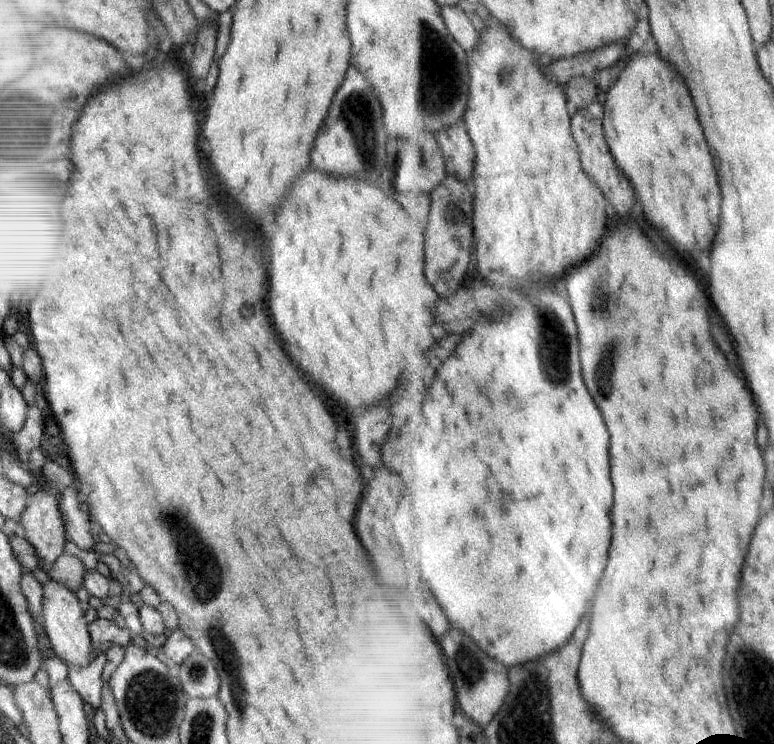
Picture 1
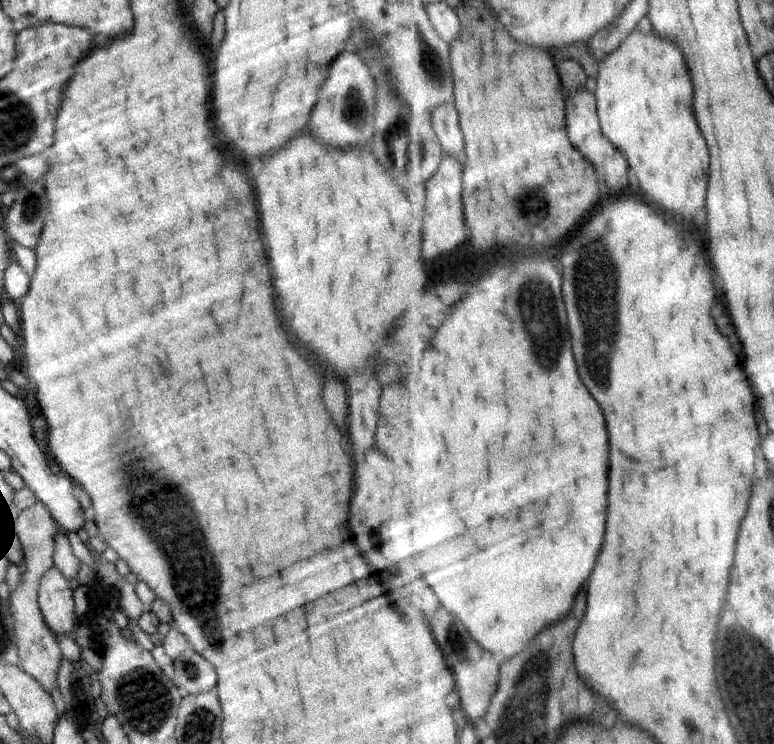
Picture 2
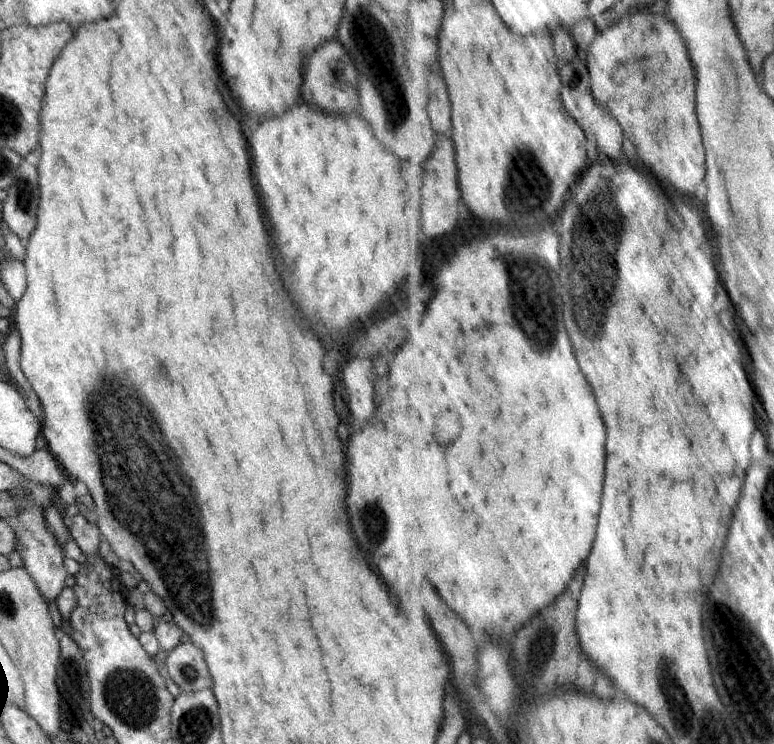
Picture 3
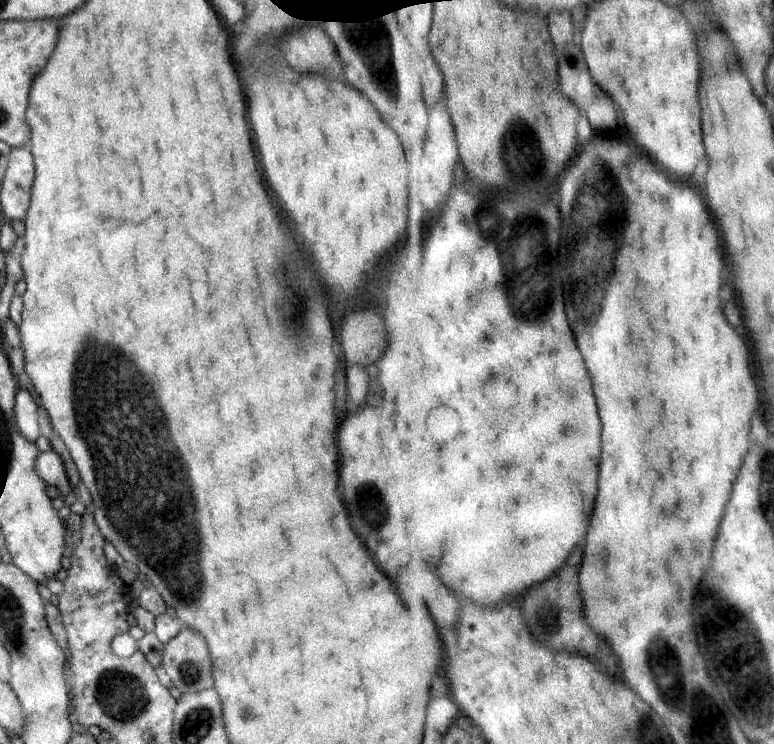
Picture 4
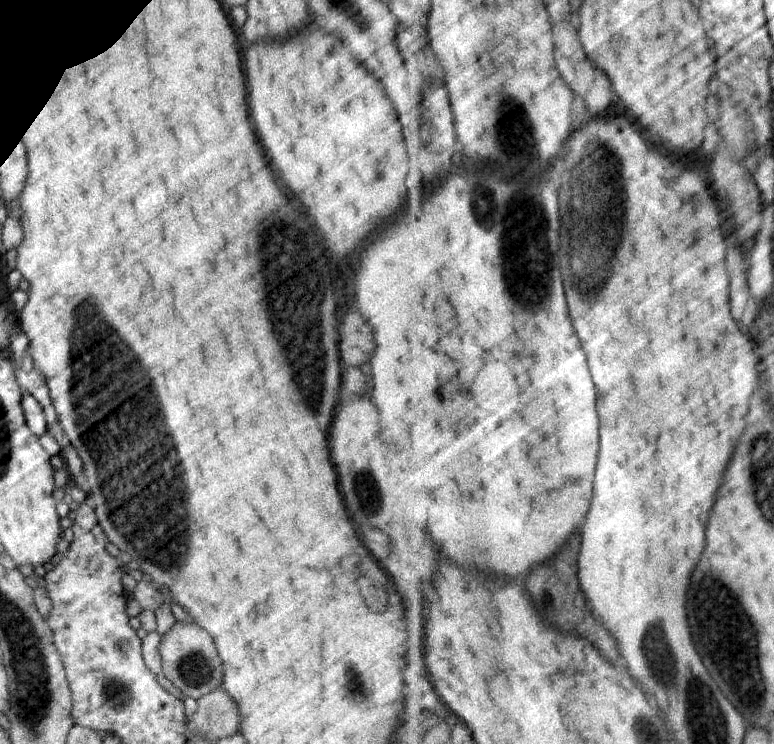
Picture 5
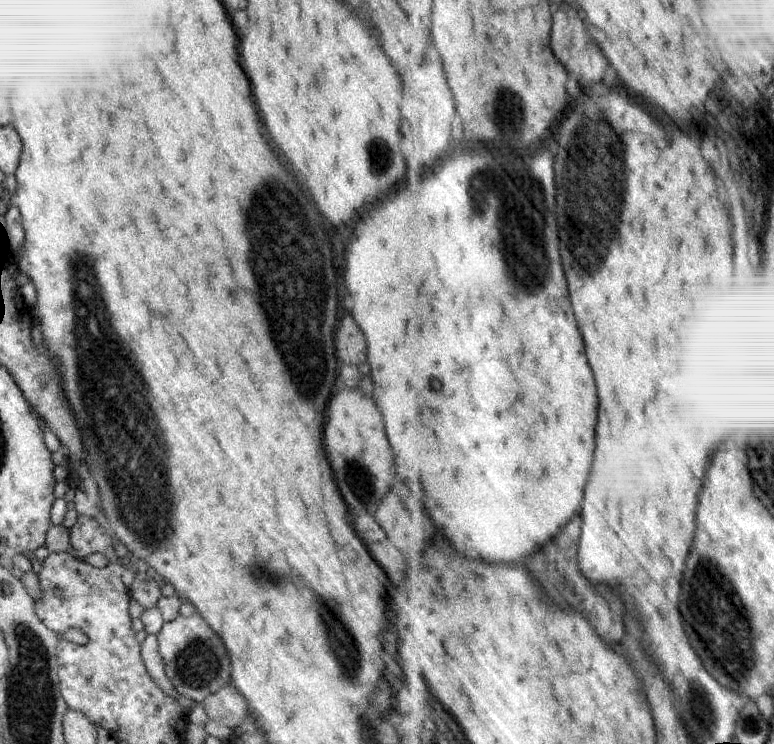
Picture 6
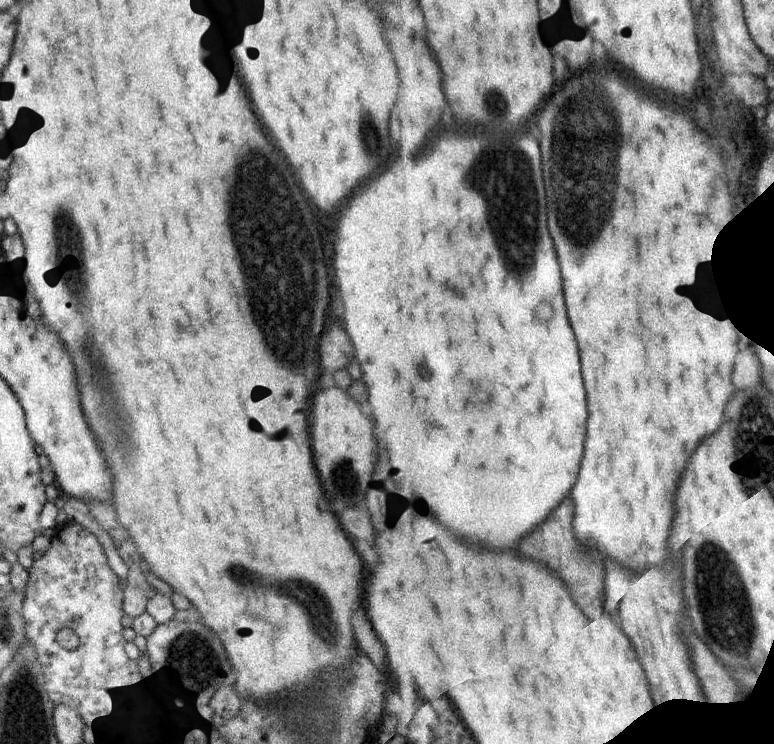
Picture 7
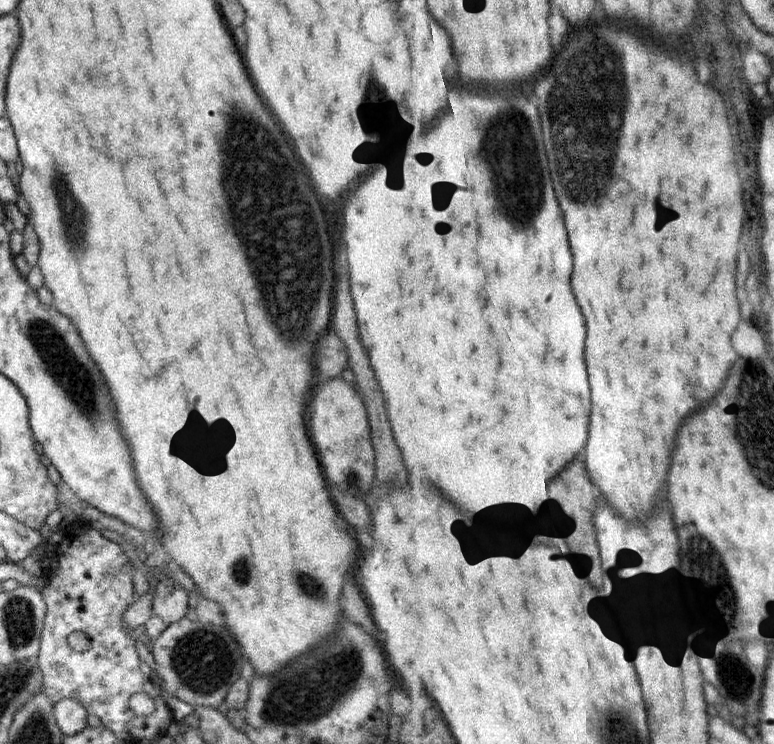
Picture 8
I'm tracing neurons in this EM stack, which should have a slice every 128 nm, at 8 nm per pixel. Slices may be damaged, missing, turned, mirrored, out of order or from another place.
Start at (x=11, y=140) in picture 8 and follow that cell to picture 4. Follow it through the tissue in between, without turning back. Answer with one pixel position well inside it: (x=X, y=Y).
(x=16, y=196)

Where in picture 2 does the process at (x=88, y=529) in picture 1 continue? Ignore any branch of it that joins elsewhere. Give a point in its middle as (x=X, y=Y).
(x=3, y=422)

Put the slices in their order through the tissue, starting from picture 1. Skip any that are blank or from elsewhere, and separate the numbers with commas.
1, 2, 3, 4, 5, 6, 7, 8

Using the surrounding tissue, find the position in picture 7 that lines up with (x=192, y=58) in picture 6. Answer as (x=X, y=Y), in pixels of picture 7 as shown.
(x=184, y=64)

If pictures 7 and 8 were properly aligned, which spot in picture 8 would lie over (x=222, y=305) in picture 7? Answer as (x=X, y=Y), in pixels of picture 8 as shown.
(x=232, y=310)

